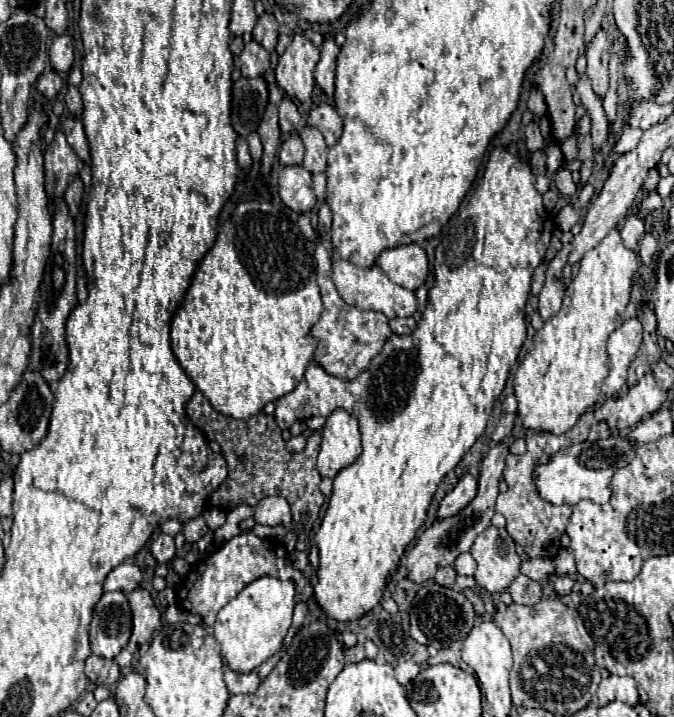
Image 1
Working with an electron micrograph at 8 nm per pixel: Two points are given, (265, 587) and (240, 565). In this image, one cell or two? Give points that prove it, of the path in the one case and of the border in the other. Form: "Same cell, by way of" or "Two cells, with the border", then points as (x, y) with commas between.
Two cells, with the border (226, 606), (233, 598), (237, 597), (237, 594), (247, 584), (263, 576), (272, 576), (283, 582), (292, 580), (298, 583)

